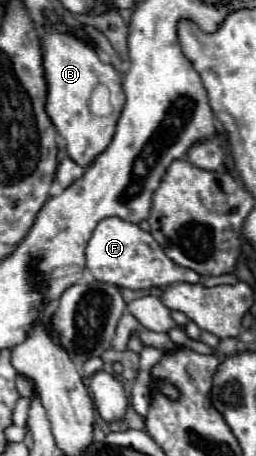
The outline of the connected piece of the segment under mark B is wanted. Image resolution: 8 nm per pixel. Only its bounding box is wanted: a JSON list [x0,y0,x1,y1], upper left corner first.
[44,28,124,168]

